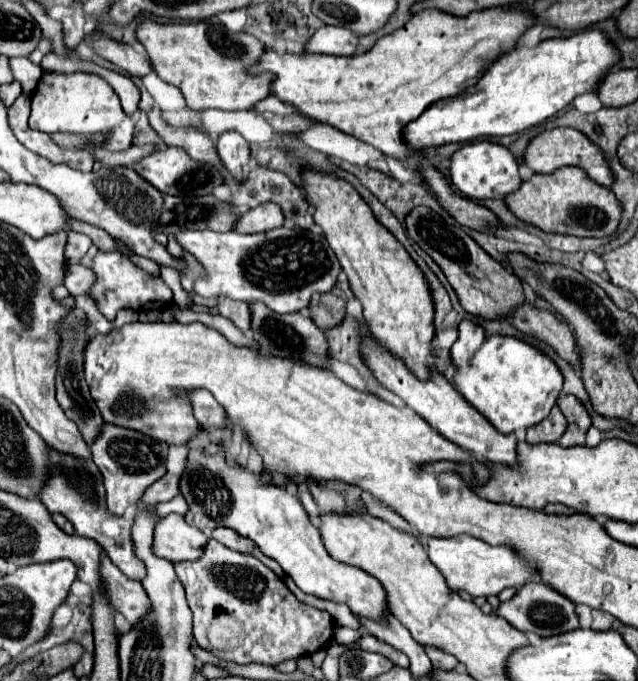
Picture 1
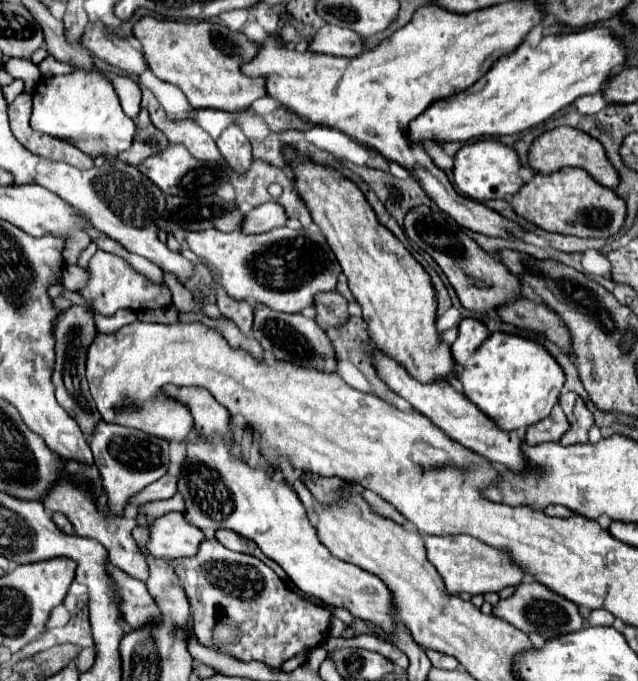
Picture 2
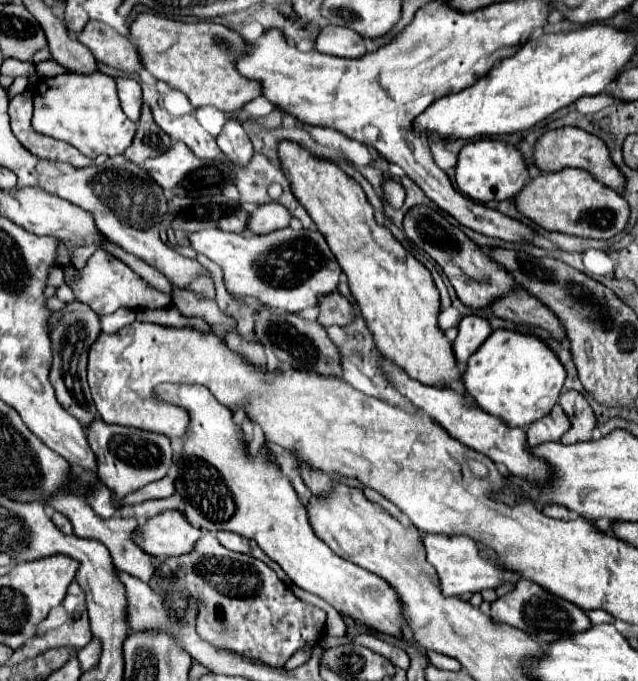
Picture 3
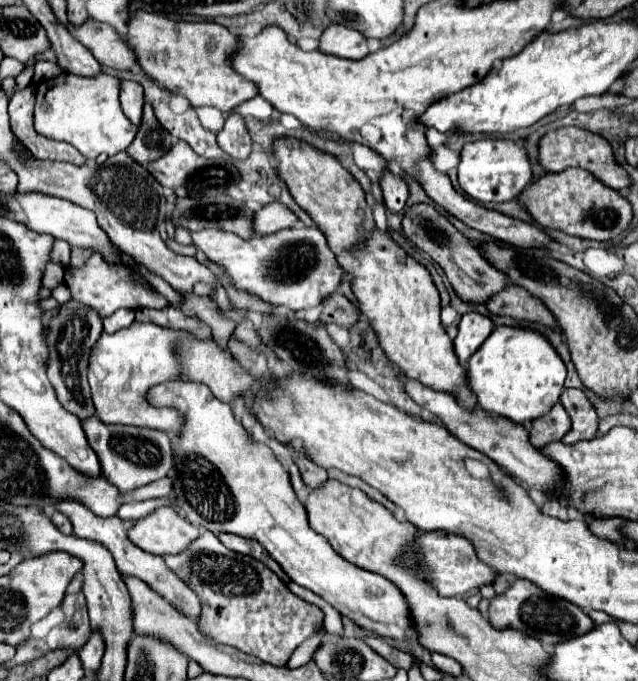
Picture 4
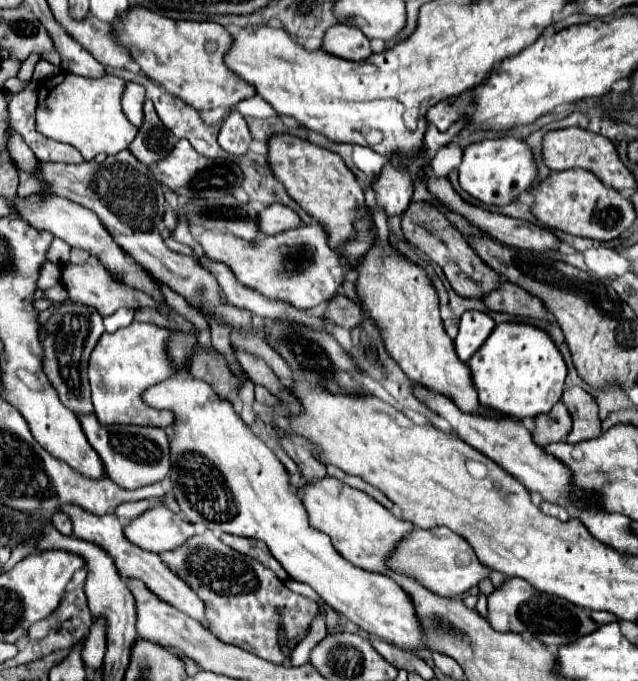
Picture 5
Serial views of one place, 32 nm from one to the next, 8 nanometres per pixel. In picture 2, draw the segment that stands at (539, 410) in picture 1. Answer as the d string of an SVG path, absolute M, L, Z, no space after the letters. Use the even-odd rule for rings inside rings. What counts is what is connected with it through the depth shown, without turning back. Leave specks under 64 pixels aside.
M464 318L458 330L460 334L451 345L451 352L455 363L462 365L462 372L456 374L462 384L462 394L472 404L506 432L528 428L550 414L552 406L558 402L564 372L540 344L502 332L489 334L486 326L474 318Z

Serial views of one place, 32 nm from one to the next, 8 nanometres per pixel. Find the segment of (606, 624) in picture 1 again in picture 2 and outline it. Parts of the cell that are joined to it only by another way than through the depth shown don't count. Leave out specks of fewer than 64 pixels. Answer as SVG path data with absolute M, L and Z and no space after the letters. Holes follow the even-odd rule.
M592 610L590 624L592 626L612 626L614 624L614 616L610 612L604 612L604 610Z

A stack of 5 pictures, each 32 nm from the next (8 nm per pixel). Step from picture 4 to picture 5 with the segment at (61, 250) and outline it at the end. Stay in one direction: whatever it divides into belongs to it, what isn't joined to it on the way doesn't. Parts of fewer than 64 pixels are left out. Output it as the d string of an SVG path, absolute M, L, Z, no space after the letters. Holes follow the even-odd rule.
M56 238L52 242L50 250L48 250L48 260L54 262L54 264L62 264L62 266L68 264L68 260L70 260L70 246L64 240Z

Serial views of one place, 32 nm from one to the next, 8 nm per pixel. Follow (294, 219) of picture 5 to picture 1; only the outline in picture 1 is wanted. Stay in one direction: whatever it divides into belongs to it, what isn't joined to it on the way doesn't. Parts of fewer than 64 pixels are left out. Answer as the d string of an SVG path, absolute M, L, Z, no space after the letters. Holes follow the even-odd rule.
M268 202L258 208L252 208L238 216L236 220L236 230L240 234L256 234L256 232L268 232L272 228L278 228L284 224L284 214L280 206Z

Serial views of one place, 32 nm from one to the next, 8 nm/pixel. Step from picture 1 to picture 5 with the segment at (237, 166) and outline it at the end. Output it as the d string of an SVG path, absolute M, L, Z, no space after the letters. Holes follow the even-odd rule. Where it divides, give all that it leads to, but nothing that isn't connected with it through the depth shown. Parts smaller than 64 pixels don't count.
M232 110L218 132L218 144L234 156L244 156L248 152L250 140L252 138L244 116L238 110Z

